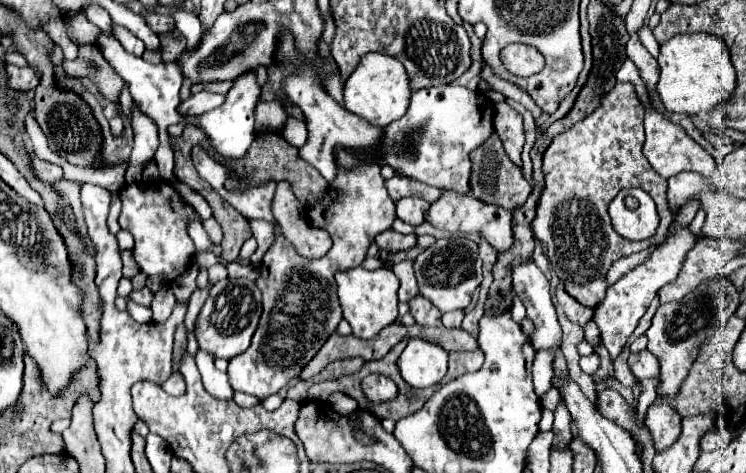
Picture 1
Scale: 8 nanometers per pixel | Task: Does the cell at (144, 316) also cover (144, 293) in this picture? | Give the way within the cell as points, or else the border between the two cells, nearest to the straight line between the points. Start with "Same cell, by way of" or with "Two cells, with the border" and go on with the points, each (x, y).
Two cells, with the border (131, 299), (137, 302), (137, 304), (142, 304), (143, 306), (150, 307)

